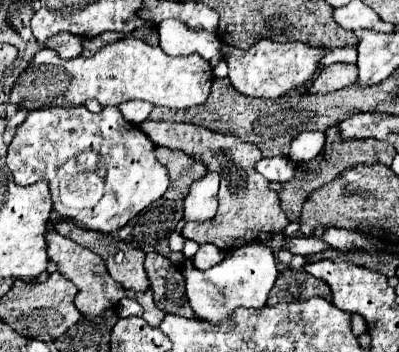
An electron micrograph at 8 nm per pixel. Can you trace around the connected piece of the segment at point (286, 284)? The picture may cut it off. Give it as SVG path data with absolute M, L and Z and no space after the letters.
M280 271L274 289L270 291L268 305L276 305L282 301L304 301L310 297L322 297L332 301L332 291L326 281L312 277L306 271Z

